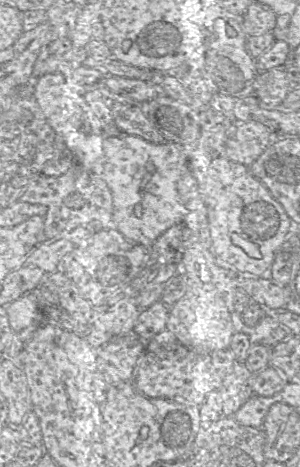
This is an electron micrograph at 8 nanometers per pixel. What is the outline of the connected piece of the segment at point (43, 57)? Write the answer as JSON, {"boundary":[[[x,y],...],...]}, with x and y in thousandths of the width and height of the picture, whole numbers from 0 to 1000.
{"boundary":[[[147,94],[133,103],[130,116],[113,135],[107,171],[127,169],[160,156],[207,158],[230,184],[263,199],[290,199],[343,182],[340,176],[270,180],[247,171],[240,139],[170,118],[160,109],[160,94]]]}

